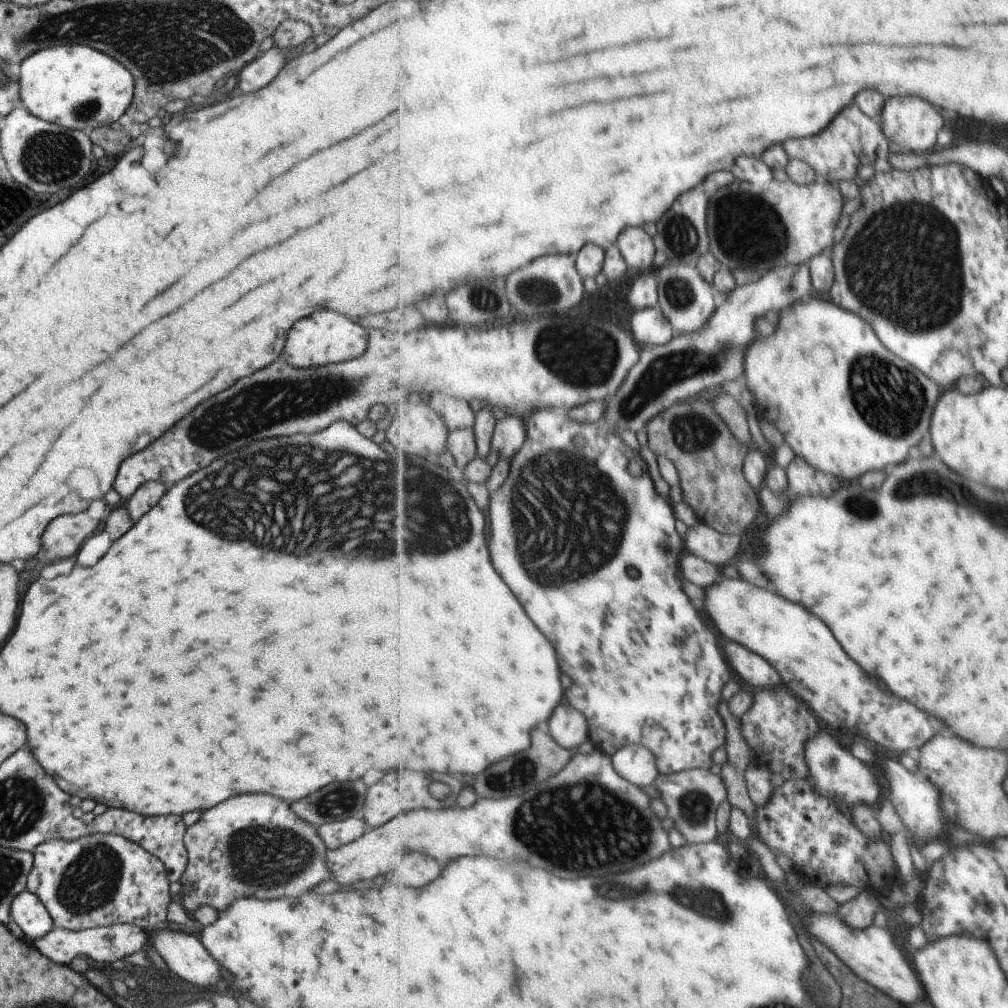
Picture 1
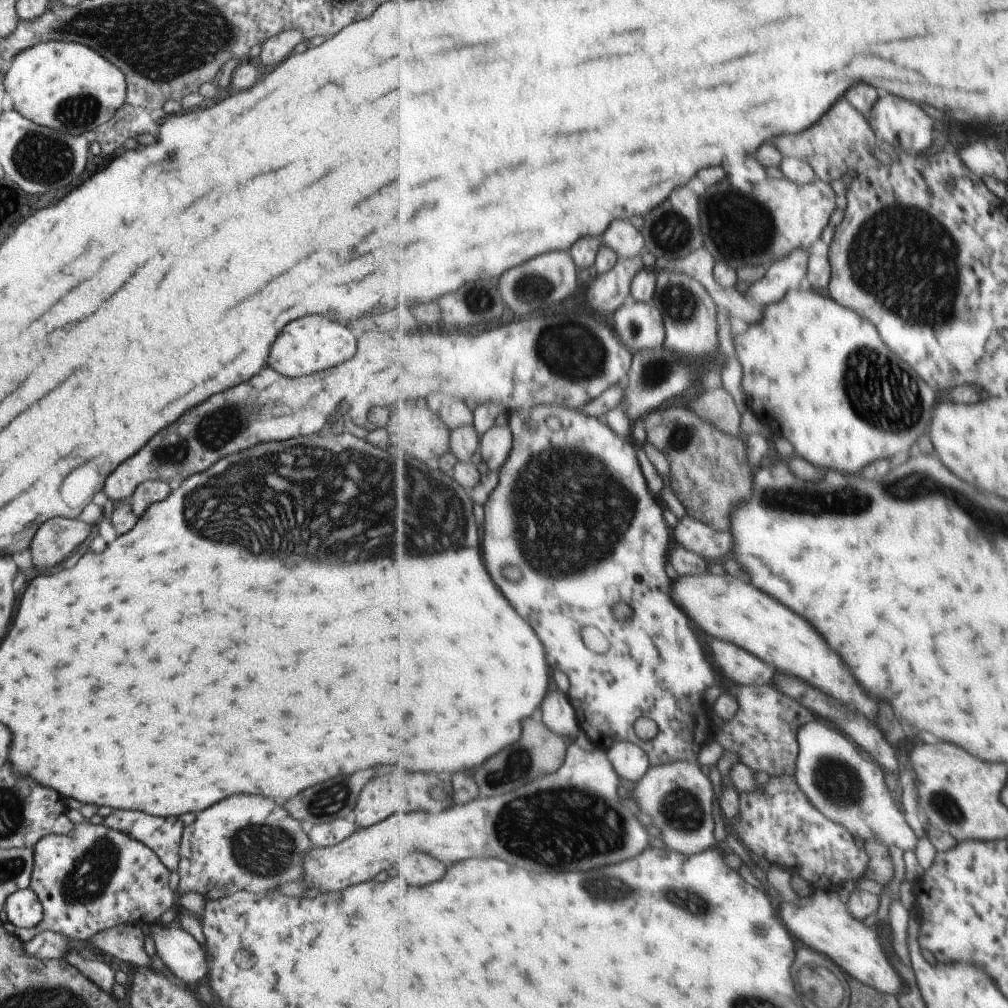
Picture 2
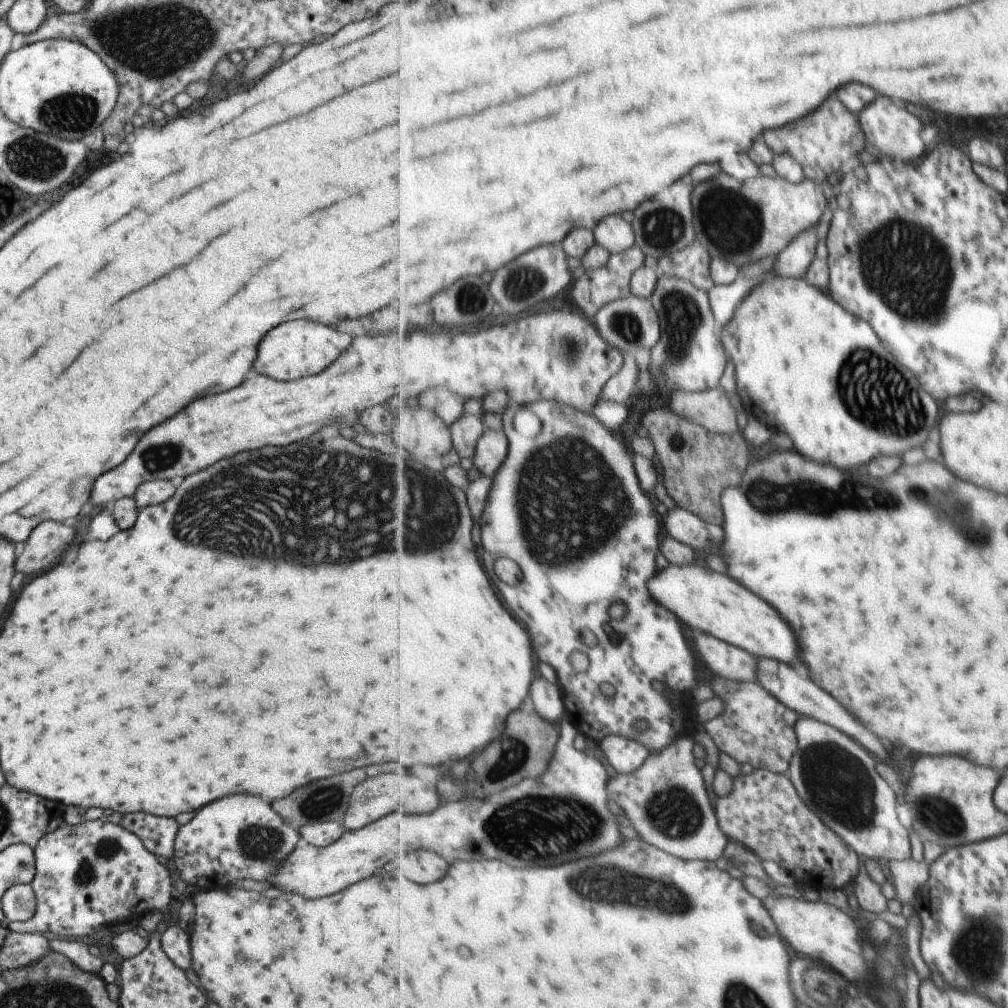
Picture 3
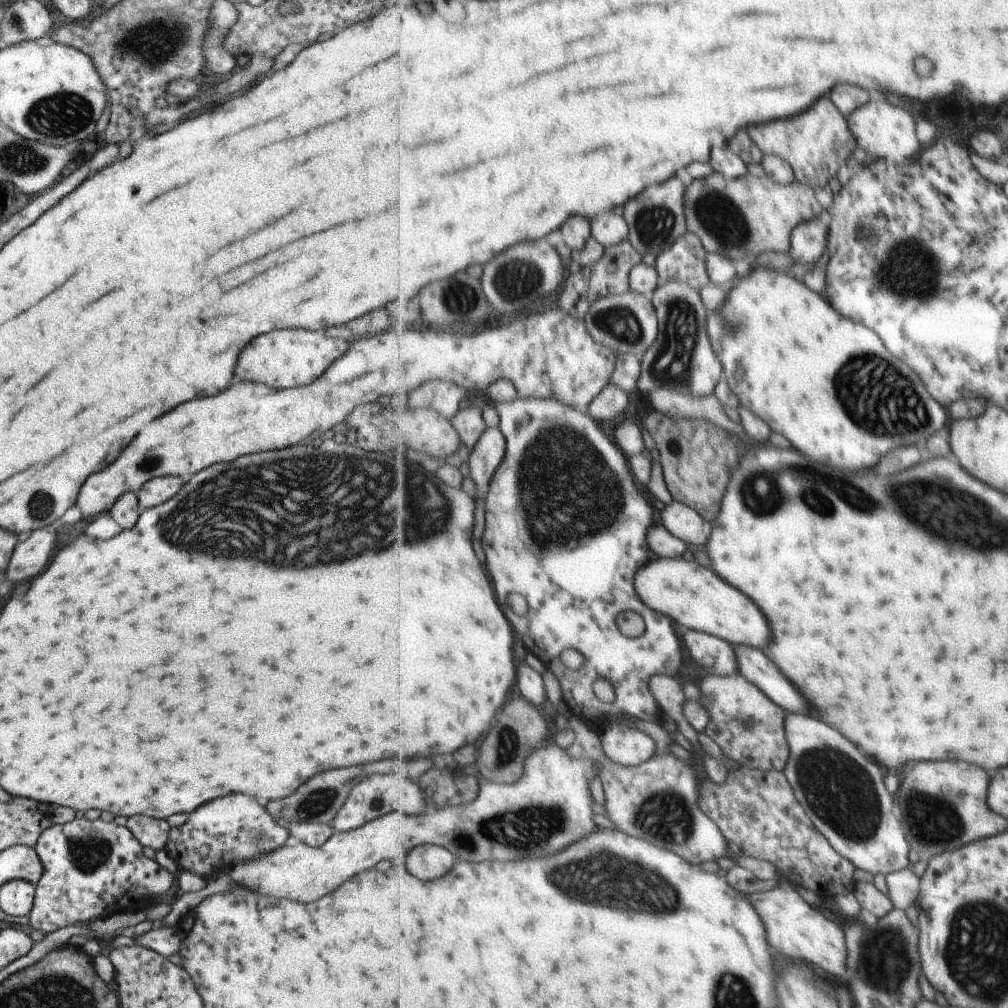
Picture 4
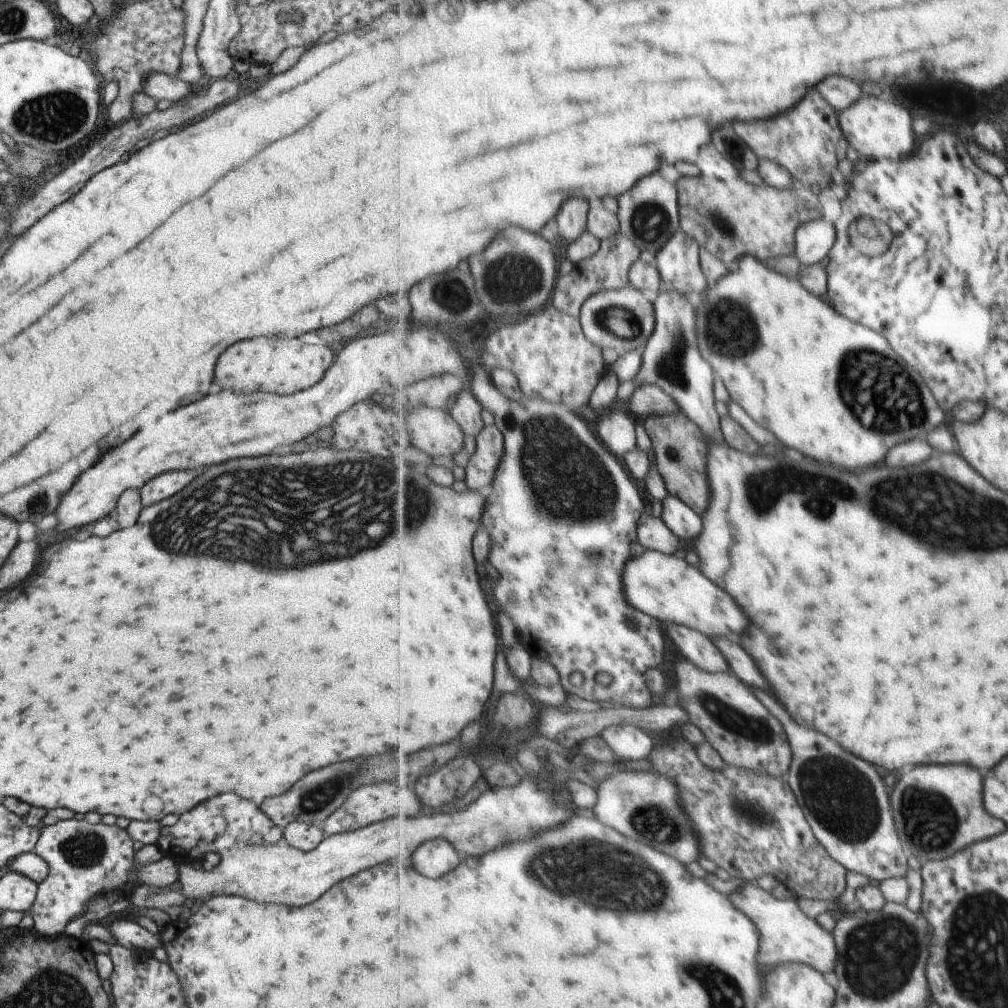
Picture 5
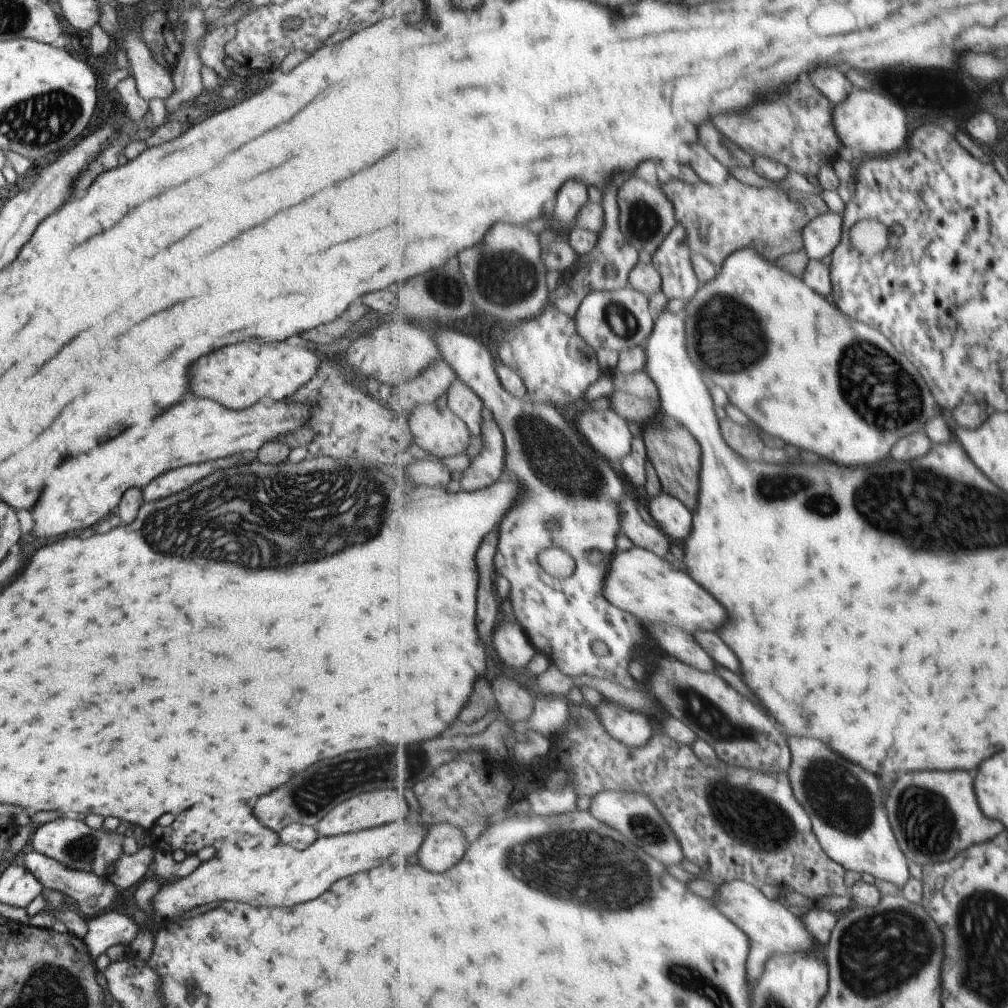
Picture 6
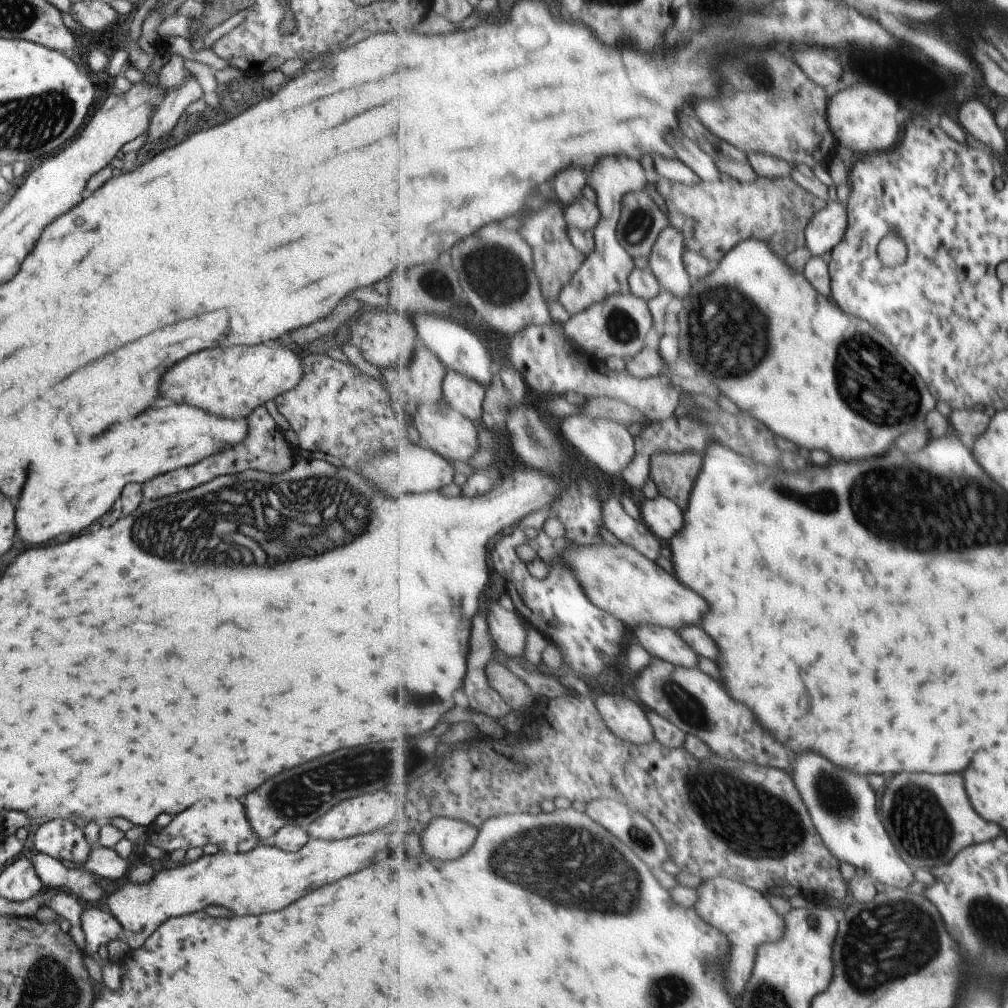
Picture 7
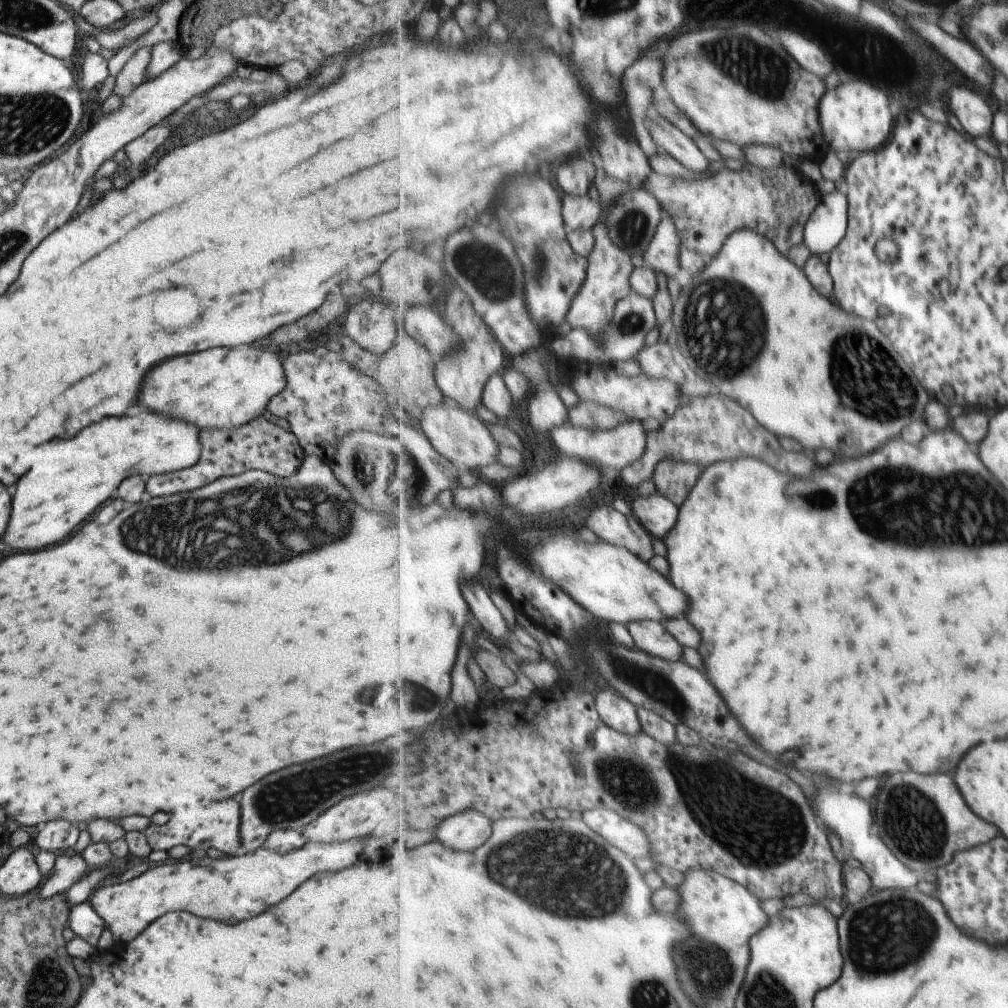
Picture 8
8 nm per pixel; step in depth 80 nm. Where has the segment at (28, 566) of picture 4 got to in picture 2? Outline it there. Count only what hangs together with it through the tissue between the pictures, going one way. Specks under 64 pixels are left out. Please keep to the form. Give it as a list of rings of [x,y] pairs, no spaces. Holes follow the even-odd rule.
[[[49,518],[43,522],[35,536],[33,548],[29,544],[31,564],[35,568],[51,568],[61,562],[65,556],[73,552],[73,548],[87,538],[89,526],[79,520],[65,520],[65,518]]]

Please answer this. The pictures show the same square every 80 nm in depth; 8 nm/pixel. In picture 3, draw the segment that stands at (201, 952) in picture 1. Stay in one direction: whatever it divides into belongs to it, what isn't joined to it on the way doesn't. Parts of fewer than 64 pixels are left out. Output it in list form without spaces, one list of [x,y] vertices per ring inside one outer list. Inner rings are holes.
[[[172,925],[164,928],[158,938],[160,949],[175,966],[178,966],[181,970],[190,967],[189,934],[185,934],[184,930],[177,925]]]

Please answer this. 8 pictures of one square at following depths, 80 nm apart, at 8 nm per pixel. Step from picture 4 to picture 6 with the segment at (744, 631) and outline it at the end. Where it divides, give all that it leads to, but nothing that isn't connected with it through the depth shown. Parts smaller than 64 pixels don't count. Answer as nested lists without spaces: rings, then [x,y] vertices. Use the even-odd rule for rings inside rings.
[[[630,547],[627,550],[618,550],[618,554],[610,560],[611,576],[607,576],[607,600],[615,604],[617,608],[635,615],[642,624],[649,626],[667,625],[669,627],[683,628],[687,632],[697,632],[697,630],[715,630],[723,624],[725,620],[725,608],[709,594],[705,592],[691,576],[687,576],[681,567],[677,569],[675,564],[669,564],[663,557],[654,552],[640,547]]]

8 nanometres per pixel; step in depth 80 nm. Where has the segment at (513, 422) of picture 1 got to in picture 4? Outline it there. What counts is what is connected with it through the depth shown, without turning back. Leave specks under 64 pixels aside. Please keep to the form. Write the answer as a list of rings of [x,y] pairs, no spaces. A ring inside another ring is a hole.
[[[489,427],[478,440],[478,443],[474,446],[473,452],[469,456],[470,477],[474,481],[475,486],[488,490],[490,482],[499,468],[499,465],[505,462],[506,450],[508,444],[506,436],[503,431],[497,427]]]

